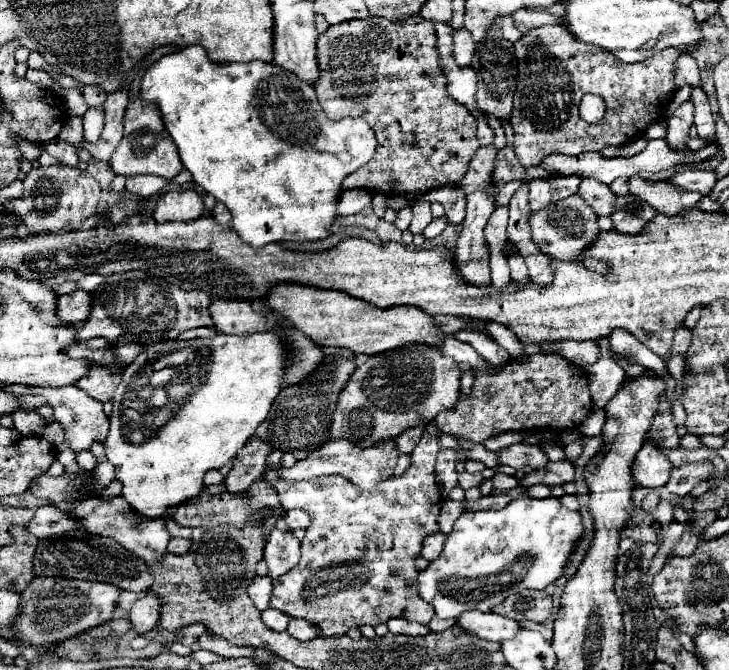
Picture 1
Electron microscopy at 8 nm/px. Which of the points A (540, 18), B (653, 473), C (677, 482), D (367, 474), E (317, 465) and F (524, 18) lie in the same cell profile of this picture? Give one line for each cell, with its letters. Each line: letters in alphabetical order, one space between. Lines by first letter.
A F
B
C
D E

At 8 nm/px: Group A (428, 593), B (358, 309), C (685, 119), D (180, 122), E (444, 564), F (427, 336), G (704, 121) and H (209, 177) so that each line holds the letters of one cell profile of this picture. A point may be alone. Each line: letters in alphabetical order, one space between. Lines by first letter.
A E
B F
C
D H
G

